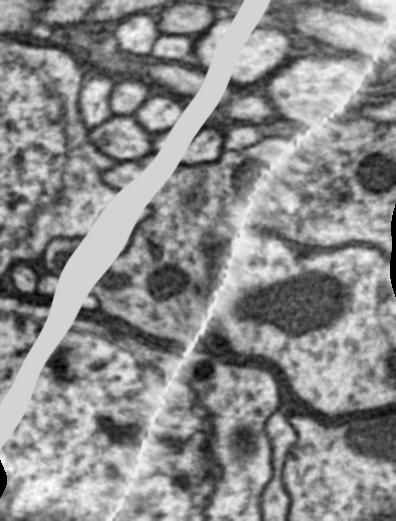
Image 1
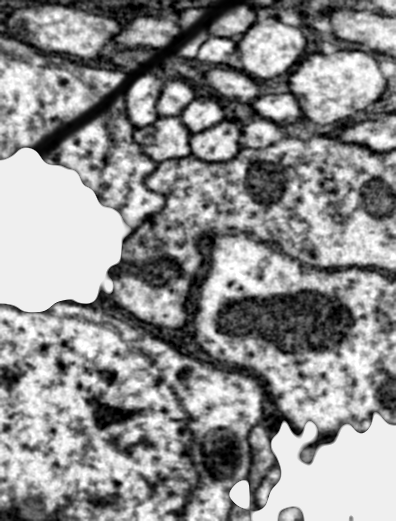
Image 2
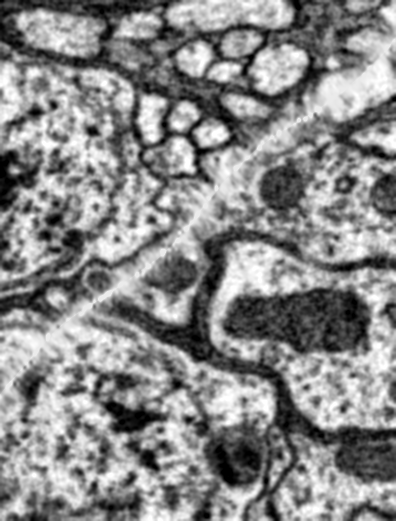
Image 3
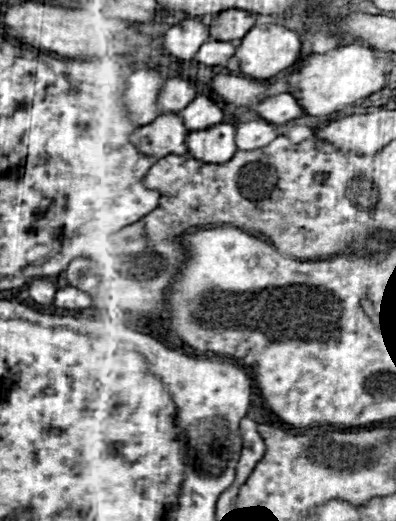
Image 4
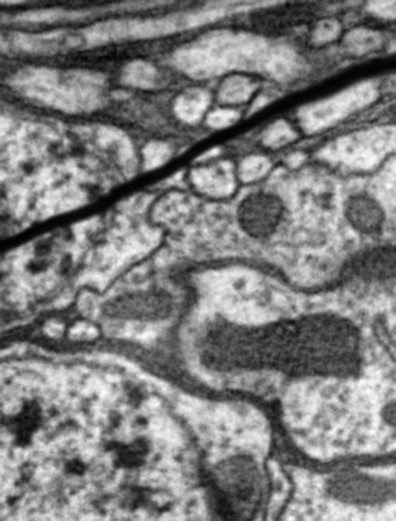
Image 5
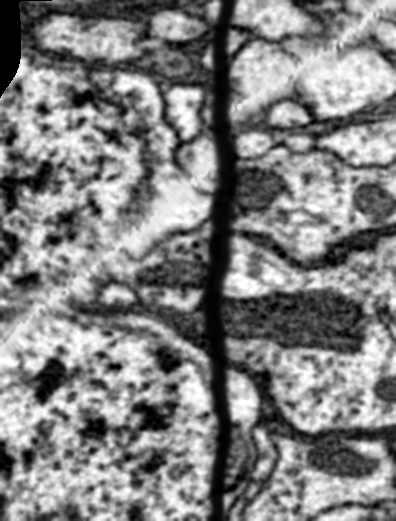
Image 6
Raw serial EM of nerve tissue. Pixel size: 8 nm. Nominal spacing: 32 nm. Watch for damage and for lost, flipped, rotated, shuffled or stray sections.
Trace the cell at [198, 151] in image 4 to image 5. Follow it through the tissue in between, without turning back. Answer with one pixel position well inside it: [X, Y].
[220, 181]

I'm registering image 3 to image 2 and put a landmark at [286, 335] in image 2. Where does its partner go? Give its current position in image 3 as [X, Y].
[302, 335]

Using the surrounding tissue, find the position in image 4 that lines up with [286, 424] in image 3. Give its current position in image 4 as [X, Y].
[257, 416]

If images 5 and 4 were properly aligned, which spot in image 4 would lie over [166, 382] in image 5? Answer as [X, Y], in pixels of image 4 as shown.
[149, 341]

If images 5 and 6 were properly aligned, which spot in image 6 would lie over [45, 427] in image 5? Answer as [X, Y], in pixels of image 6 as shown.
[68, 386]

